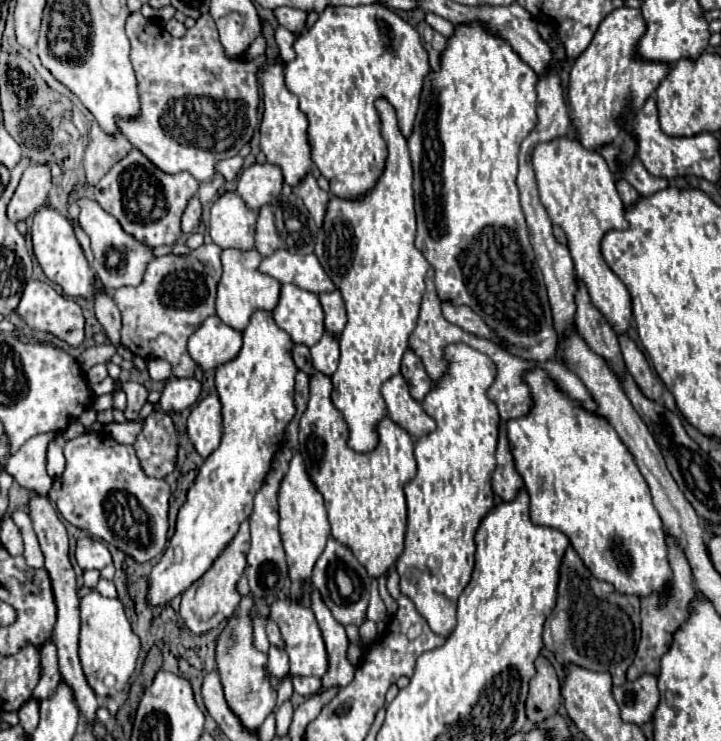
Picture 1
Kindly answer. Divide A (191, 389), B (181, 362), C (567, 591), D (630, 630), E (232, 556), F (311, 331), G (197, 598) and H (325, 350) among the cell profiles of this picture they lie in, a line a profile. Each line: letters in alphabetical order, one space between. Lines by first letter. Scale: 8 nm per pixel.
A
B
C D
E G
F
H

